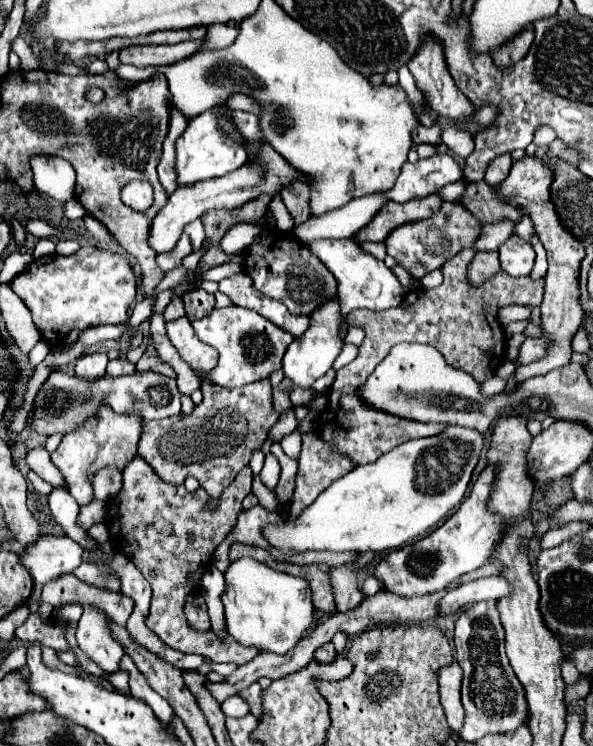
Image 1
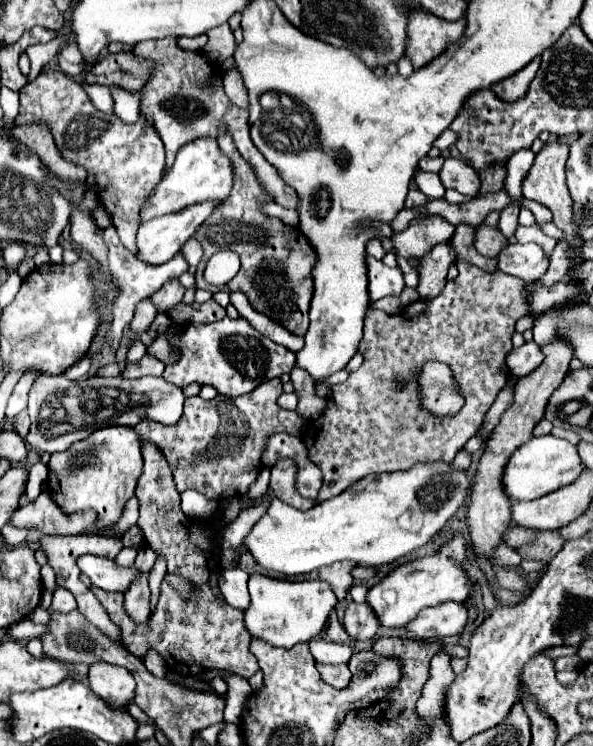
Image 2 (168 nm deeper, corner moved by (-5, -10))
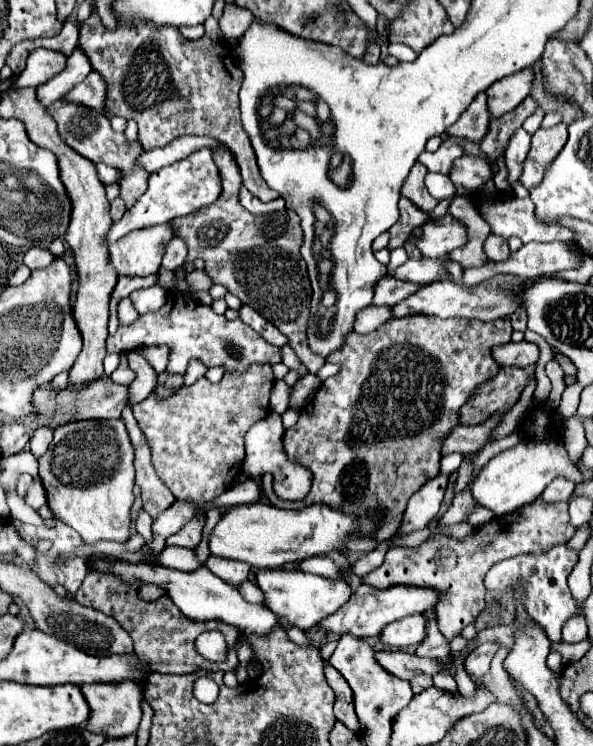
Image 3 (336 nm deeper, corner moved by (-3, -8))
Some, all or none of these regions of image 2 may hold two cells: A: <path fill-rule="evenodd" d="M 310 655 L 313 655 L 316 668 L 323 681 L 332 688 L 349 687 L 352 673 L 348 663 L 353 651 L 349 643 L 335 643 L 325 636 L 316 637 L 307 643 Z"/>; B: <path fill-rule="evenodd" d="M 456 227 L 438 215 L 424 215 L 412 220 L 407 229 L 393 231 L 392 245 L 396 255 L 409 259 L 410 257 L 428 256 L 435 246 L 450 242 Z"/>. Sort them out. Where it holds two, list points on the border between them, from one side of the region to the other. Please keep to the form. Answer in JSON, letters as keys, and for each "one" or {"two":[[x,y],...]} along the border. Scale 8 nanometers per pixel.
{"A":{"two":[[316,663],[332,664],[347,664]]},"B":"one"}

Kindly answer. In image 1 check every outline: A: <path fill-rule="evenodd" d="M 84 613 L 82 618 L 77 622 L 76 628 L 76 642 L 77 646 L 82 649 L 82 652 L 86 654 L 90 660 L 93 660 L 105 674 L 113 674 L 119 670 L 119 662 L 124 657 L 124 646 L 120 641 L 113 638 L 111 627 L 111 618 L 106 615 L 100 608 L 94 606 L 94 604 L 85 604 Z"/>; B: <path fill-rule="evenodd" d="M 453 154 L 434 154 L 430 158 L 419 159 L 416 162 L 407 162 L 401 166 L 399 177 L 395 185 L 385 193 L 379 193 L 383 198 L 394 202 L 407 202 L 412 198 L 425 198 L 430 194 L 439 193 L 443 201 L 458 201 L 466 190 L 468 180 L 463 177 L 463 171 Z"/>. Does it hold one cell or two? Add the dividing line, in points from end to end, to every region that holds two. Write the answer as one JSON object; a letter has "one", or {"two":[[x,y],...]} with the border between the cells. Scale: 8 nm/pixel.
{"A":"one","B":{"two":[[463,177],[459,177],[454,182],[451,181],[438,192]]}}

